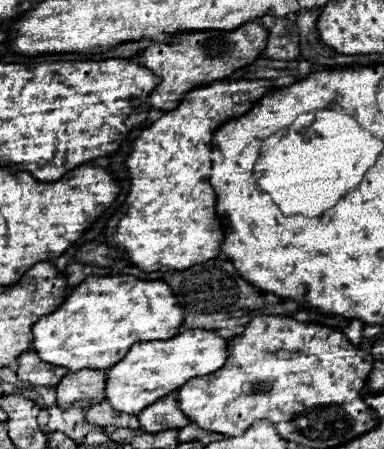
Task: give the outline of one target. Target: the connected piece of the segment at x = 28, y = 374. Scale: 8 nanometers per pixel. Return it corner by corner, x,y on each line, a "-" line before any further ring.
29,349
17,357
17,379
25,381
25,383
55,387
65,373
67,371
63,367
43,363
33,349

